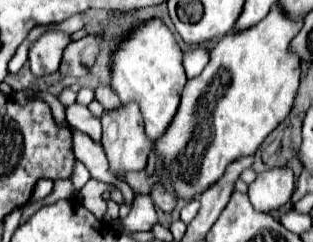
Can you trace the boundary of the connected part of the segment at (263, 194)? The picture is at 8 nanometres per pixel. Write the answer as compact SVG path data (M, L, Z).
M274 167L258 173L258 177L250 183L248 197L256 211L274 211L286 205L294 193L296 177L290 167Z

